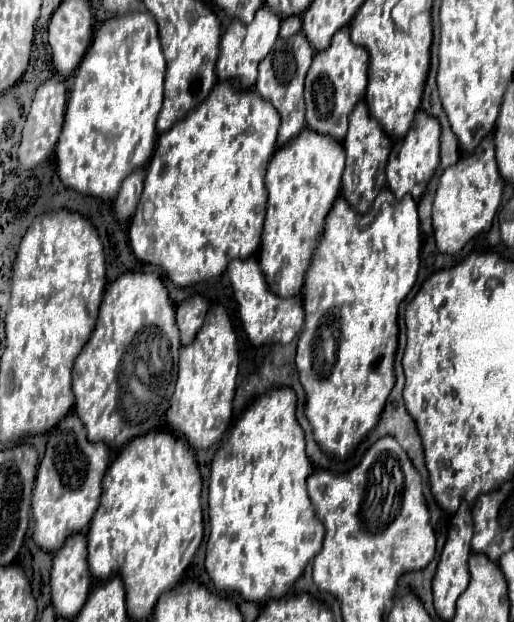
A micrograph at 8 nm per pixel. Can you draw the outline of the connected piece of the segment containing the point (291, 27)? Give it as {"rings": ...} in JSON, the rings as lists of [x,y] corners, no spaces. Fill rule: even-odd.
{"rings":[[[288,16],[280,24],[280,38],[290,38],[292,34],[300,32],[302,28],[302,18],[300,16]]]}

